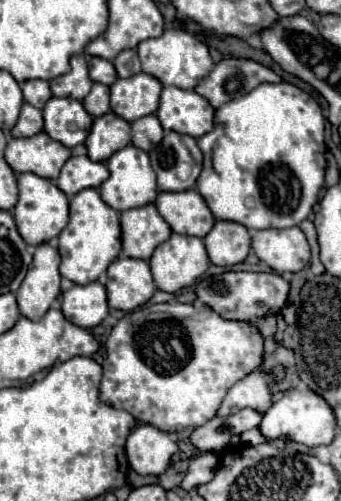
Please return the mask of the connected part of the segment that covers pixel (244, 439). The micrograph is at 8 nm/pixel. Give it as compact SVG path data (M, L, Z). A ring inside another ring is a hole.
M258 427L241 435L241 444L247 447L257 446L257 444L263 444L263 442L267 442L267 440L261 436Z

